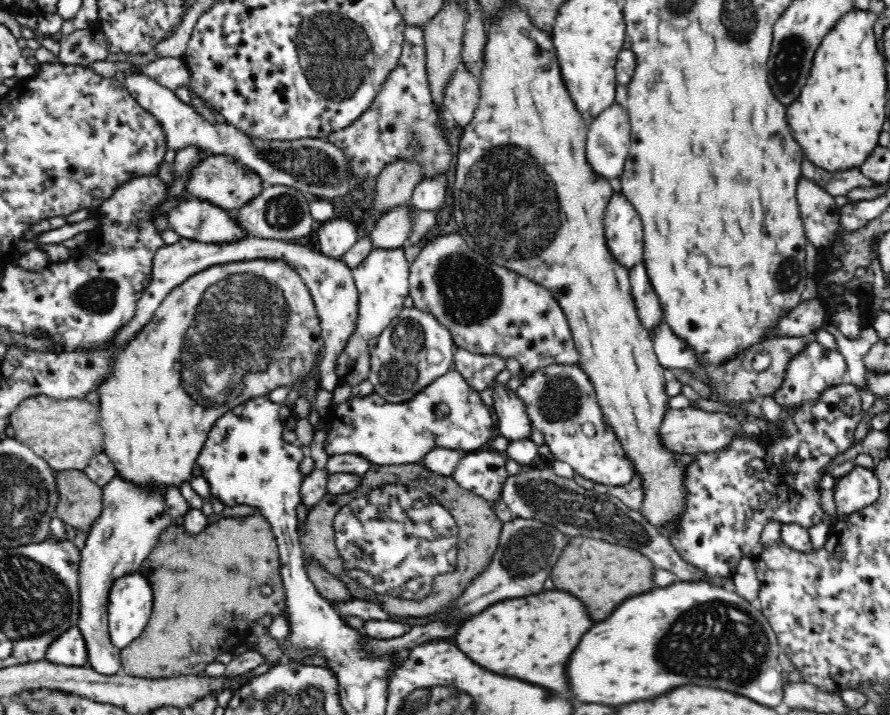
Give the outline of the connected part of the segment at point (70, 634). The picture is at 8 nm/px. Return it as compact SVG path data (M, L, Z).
M77 625L62 632L60 638L48 646L45 659L59 665L88 667L86 641Z

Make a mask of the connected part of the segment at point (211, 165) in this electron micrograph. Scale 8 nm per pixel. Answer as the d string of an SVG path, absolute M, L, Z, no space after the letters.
M226 154L209 155L198 161L191 170L185 184L185 192L202 201L208 201L222 209L237 209L256 198L264 187L264 182L249 168L236 162L235 158Z

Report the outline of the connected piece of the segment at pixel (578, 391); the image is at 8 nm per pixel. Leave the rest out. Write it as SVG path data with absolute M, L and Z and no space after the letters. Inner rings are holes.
M552 364L526 373L517 394L556 460L568 463L574 473L606 486L624 486L636 476L634 465L598 405L590 377L578 365ZM584 424L594 426L594 436L584 434Z

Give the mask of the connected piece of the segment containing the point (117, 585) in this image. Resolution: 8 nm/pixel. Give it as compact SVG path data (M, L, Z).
M139 571L127 574L114 581L109 590L107 614L110 640L116 648L126 648L145 631L153 610L153 600L152 585L150 585L146 575Z

